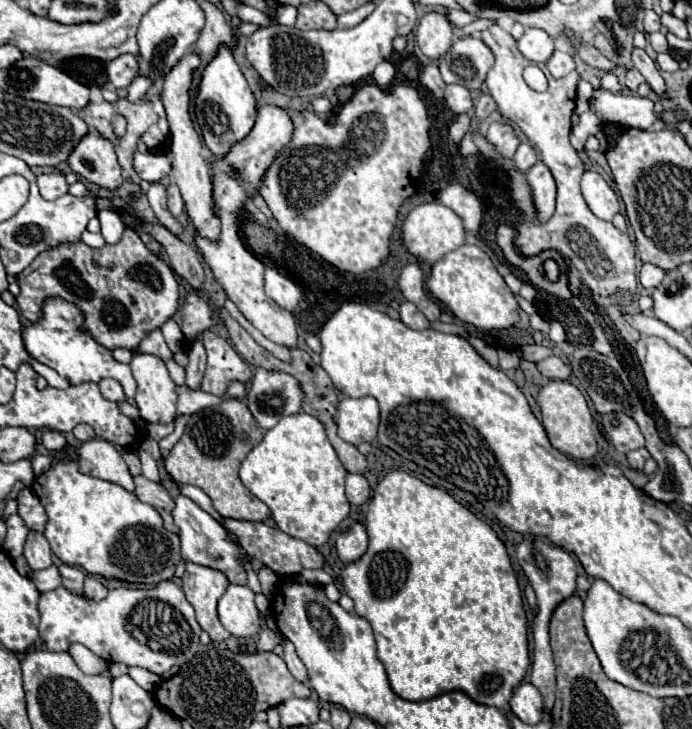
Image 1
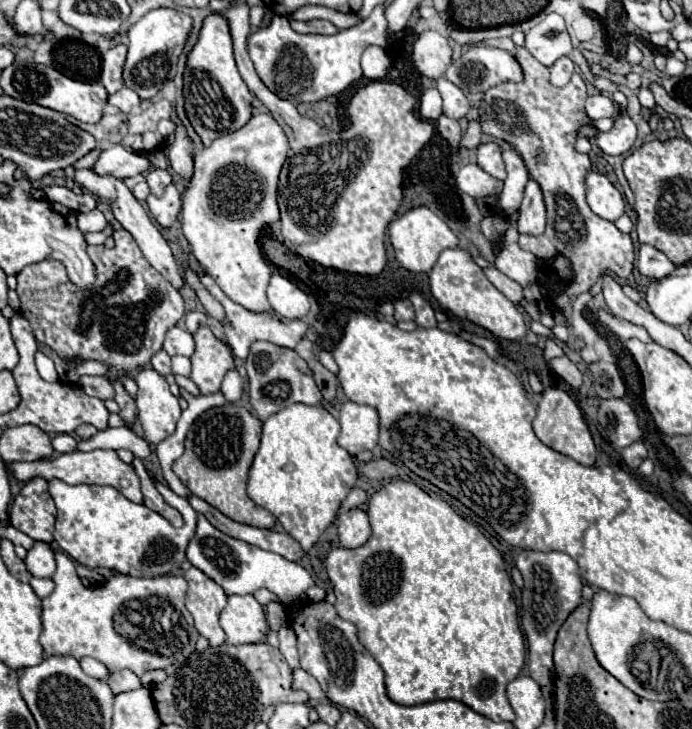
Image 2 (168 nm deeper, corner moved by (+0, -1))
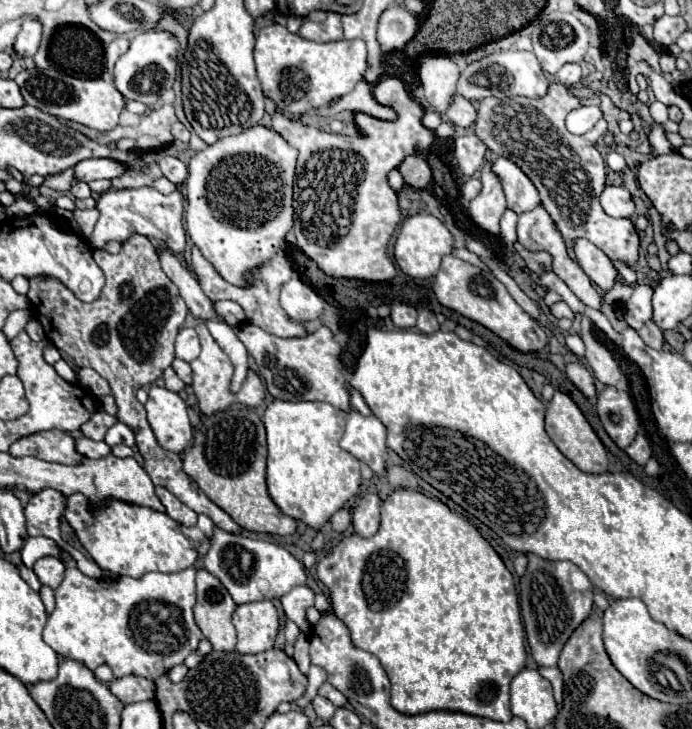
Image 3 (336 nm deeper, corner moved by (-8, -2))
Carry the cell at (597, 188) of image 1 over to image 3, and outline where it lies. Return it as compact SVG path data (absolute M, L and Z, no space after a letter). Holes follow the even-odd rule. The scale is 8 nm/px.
M607 186L601 194L601 206L609 216L615 218L631 218L635 210L629 190L623 186Z

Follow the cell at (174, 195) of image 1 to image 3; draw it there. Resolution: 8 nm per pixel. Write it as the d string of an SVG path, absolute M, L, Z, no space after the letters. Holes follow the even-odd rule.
M151 186L125 188L125 190L111 188L97 198L95 208L99 210L99 220L89 238L89 244L93 248L103 248L109 240L117 240L123 244L127 238L135 234L143 234L149 240L165 244L165 248L171 250L173 254L185 254L187 238L185 238L185 228L183 228L183 200L181 200L179 190L165 196Z

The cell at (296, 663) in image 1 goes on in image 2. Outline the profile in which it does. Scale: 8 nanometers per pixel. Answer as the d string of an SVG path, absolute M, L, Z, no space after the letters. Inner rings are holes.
M303 669L293 671L293 687L301 689L301 691L307 691L313 701L325 701L325 693L321 691L317 679L313 675L309 675L307 671L303 671Z

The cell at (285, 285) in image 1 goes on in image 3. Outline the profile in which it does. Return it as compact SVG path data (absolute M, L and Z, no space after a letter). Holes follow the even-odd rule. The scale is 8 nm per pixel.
M291 278L281 288L281 308L295 322L309 322L323 312L323 298L301 282L301 278Z

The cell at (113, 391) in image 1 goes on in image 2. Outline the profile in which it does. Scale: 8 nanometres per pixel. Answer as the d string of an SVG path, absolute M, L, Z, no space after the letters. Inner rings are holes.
M83 375L79 379L79 385L81 385L81 389L85 389L87 395L99 397L103 401L115 397L115 389L113 389L113 385L111 385L111 381L107 377L89 377L89 375Z

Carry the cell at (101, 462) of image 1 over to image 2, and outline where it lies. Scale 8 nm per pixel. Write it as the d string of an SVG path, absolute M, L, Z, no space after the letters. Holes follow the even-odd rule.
M93 449L89 453L81 453L81 451L73 451L73 453L65 453L59 455L57 459L41 459L41 461L33 461L33 463L13 463L9 465L11 471L15 473L15 477L19 481L27 481L31 477L45 477L47 481L57 477L69 485L77 485L77 483L95 483L95 485L111 485L117 491L121 491L129 501L133 503L141 503L143 495L139 489L139 477L135 473L135 469L127 463L123 463L115 451L109 449Z

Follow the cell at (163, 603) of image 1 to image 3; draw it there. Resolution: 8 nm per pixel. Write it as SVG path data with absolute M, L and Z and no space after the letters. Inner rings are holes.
M63 552L65 560L65 580L55 590L57 608L49 616L43 630L43 640L63 658L85 664L89 670L95 670L101 664L107 664L115 678L123 676L141 676L147 680L159 678L167 668L183 664L183 660L197 650L201 630L193 620L193 606L197 602L195 594L195 568L185 568L181 572L149 572L143 578L119 578L119 580L93 580L77 570L75 560Z

